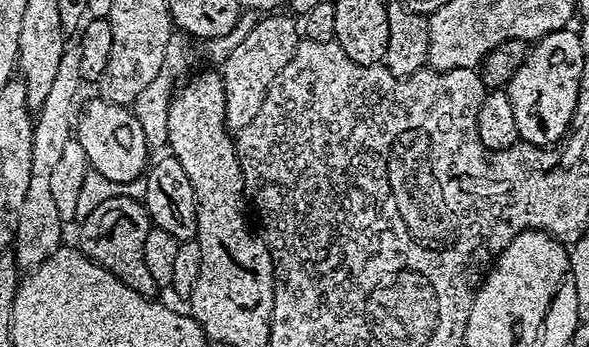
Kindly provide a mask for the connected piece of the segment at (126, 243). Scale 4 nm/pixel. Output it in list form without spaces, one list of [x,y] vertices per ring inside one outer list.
[[[112,197],[99,203],[91,215],[80,218],[81,230],[77,233],[76,248],[86,257],[91,258],[99,267],[111,271],[115,279],[127,283],[131,291],[139,291],[139,295],[156,298],[159,287],[155,279],[151,279],[151,271],[147,271],[147,262],[143,256],[143,243],[147,243],[147,235],[151,228],[149,213],[137,197]]]

